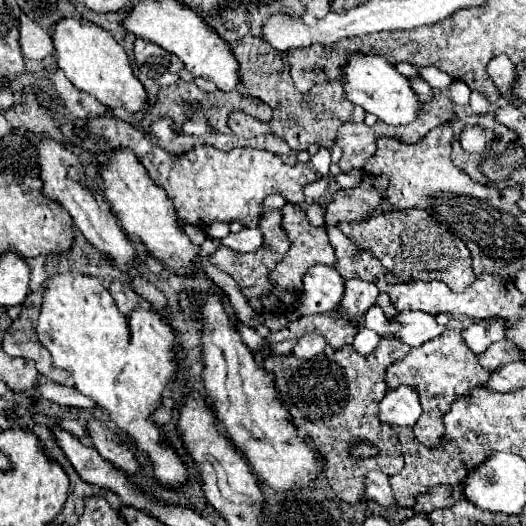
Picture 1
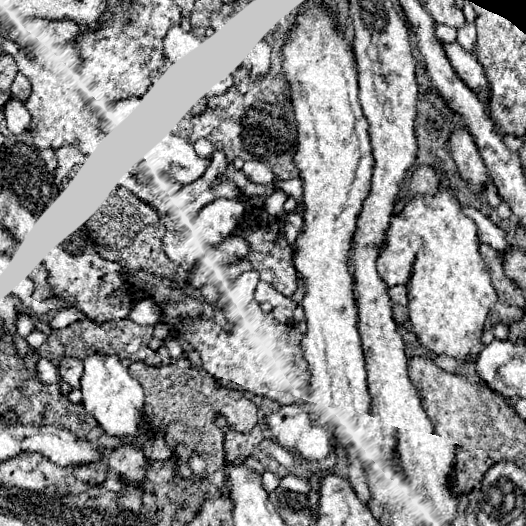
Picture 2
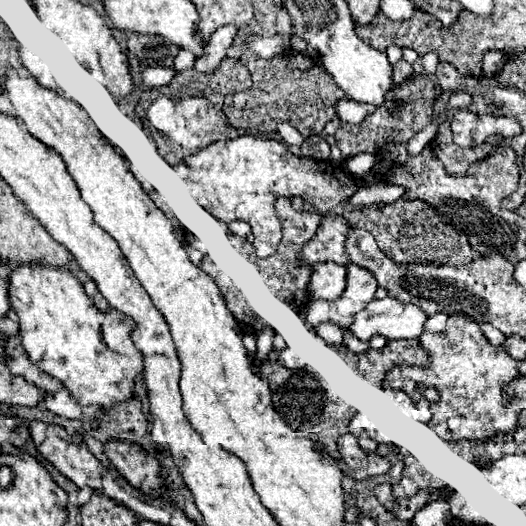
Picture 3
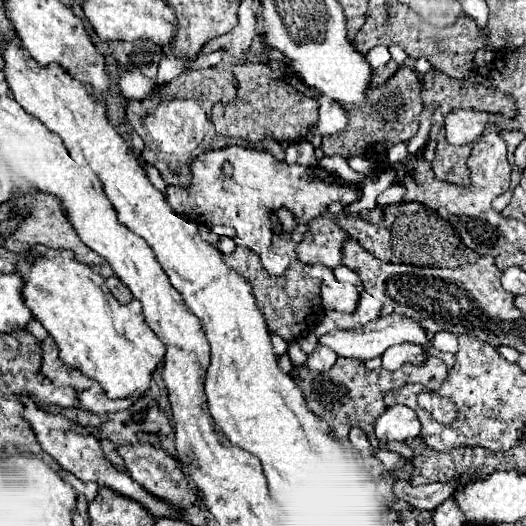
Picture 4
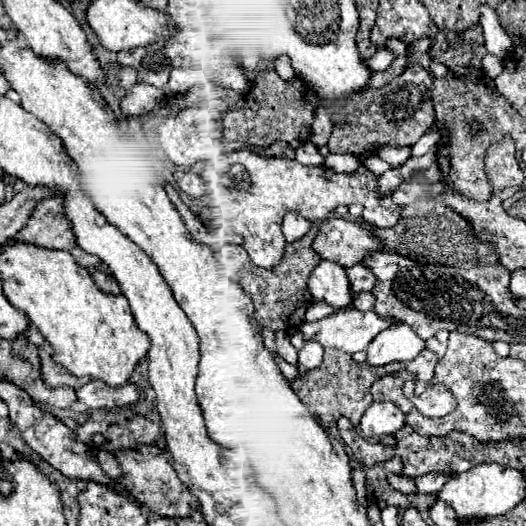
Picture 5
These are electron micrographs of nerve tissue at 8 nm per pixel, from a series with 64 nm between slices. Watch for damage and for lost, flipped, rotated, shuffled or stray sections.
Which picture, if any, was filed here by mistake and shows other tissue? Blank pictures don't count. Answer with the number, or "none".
none

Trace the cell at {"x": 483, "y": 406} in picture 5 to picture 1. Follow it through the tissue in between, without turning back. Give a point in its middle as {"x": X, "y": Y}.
{"x": 444, "y": 370}

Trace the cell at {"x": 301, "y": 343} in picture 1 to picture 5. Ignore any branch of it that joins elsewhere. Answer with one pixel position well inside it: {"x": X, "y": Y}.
{"x": 310, "y": 357}

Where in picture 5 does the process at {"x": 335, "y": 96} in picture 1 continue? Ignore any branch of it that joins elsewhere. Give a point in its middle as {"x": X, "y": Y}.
{"x": 276, "y": 110}

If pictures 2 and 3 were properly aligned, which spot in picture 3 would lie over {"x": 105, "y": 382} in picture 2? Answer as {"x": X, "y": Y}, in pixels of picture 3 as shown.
{"x": 379, "y": 82}

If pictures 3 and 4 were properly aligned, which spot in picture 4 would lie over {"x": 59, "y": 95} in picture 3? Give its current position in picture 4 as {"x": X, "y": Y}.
{"x": 65, "y": 82}

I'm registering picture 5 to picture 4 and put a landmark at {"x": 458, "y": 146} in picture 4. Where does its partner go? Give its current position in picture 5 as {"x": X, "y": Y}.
{"x": 468, "y": 146}

